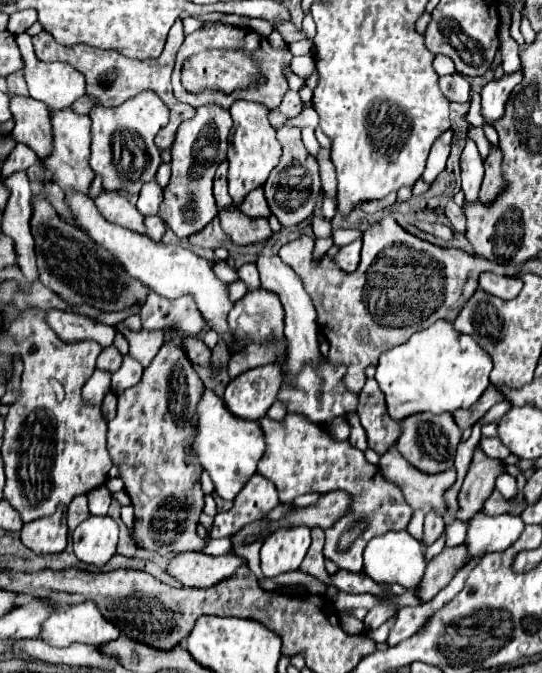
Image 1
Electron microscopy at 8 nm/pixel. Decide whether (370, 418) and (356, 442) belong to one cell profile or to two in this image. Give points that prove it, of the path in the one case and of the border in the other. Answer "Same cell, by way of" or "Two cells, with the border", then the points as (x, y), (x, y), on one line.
Two cells, with the border (356, 413), (359, 415), (361, 426), (365, 429), (368, 447)

